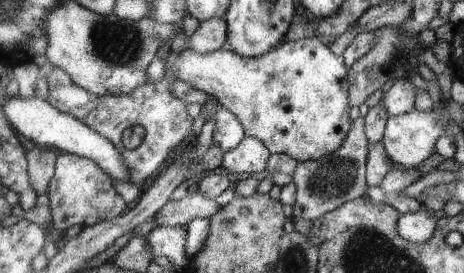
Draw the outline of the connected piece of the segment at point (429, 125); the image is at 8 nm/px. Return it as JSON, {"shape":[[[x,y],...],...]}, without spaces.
{"shape":[[[415,109],[408,114],[390,116],[382,142],[399,165],[410,168],[431,159],[437,153],[437,141],[445,133],[445,125],[437,113]]]}

